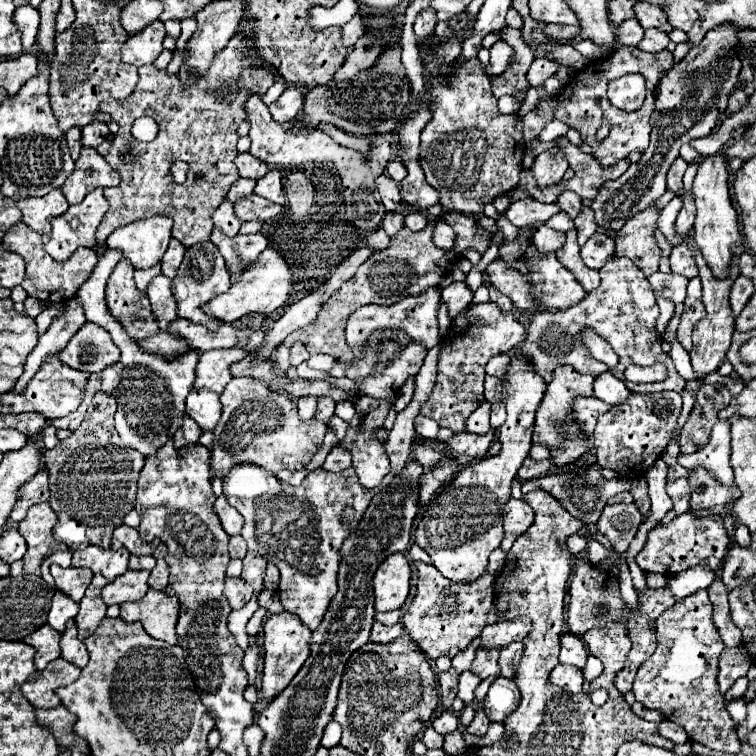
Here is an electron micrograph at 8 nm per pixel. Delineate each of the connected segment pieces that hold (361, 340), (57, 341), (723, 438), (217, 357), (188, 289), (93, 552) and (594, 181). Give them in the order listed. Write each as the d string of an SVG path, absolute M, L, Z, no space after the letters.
M428 288L424 294L420 296L408 296L404 300L400 300L398 304L392 306L362 306L356 312L352 312L352 316L348 318L346 324L346 338L348 344L354 348L356 358L352 362L336 362L334 368L330 370L332 376L342 376L346 374L346 370L350 368L350 364L354 364L358 358L362 358L366 346L368 346L368 338L372 336L372 332L376 330L386 330L386 328L394 328L404 332L406 336L412 338L412 342L422 344L424 348L432 348L440 342L440 334L438 334L438 306L440 306L440 290L438 288Z
M72 298L68 302L64 302L66 310L54 318L54 322L50 324L50 328L40 336L36 348L28 354L28 360L24 364L24 374L18 378L16 382L16 392L24 390L26 384L30 382L30 378L38 372L38 368L54 354L62 352L66 348L66 344L70 342L70 338L74 336L76 330L80 330L84 324L86 324L86 318L84 318L84 310L80 308L78 300Z
M718 420L706 448L698 450L696 454L682 454L678 462L684 468L702 466L720 484L734 486L734 472L730 466L730 424L724 420Z
M220 348L220 350L208 350L200 354L198 366L196 366L196 390L210 390L220 394L224 386L228 384L230 370L228 366L234 364L236 360L242 360L246 352L242 348Z
M200 242L200 244L194 244L192 248L186 250L186 256L178 268L178 274L176 278L172 280L172 292L174 292L174 298L178 302L178 314L182 318L188 318L192 322L200 322L204 326L208 326L210 330L216 328L220 324L220 320L216 320L214 316L208 316L200 310L200 306L204 302L208 302L210 298L226 292L230 288L232 280L230 280L230 272L228 272L228 266L224 262L224 258L220 256L216 244L212 242Z
M86 546L84 550L72 552L72 566L86 566L94 574L102 574L108 580L114 580L116 576L124 574L128 570L128 552L124 548L112 550L112 548L100 548L100 546Z
M558 136L554 142L556 142L556 146L564 152L564 156L566 156L570 168L574 170L574 176L572 176L570 180L562 180L560 184L550 186L550 188L536 188L536 182L534 182L534 178L532 178L532 172L530 172L530 170L522 170L522 174L520 174L520 184L528 190L528 194L530 194L532 198L536 198L536 200L540 200L540 202L548 202L548 204L550 204L550 202L556 202L556 198L560 196L560 192L564 192L564 190L574 190L580 198L588 198L588 200L592 200L592 198L598 194L598 190L600 190L600 186L602 186L604 182L608 182L608 180L616 180L616 178L620 176L620 172L626 172L628 166L630 166L630 160L624 158L624 160L620 160L616 166L602 168L602 166L594 160L592 154L584 154L584 152L582 152L578 146L574 146L566 136Z

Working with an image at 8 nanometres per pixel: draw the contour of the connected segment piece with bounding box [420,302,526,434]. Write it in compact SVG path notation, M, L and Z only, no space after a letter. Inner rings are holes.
M494 302L480 304L480 306L468 306L464 312L458 314L458 318L452 322L448 334L442 338L442 354L438 360L438 378L432 396L422 406L422 414L428 418L434 418L440 426L450 428L452 432L460 434L466 430L466 418L484 402L484 366L486 362L502 354L504 348L510 352L514 346L518 346L526 338L526 330L520 322L514 320L514 316L508 312L500 312L500 308Z

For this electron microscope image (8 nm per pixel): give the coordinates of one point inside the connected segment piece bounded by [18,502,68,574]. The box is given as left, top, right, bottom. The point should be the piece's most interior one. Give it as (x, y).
(36, 528)

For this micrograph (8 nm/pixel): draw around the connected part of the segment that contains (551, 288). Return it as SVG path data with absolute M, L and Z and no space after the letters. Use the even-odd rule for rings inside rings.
M524 228L524 230L520 230L520 236L518 236L514 242L510 242L510 244L508 244L508 242L502 242L502 244L500 244L498 256L500 256L502 260L506 260L508 266L520 270L520 272L528 278L528 282L532 282L532 286L534 286L534 292L532 292L532 294L536 296L536 300L538 300L544 308L566 310L566 308L578 304L578 302L586 296L584 288L580 288L580 282L574 280L572 272L568 272L568 270L558 262L558 258L556 258L554 254L540 254L530 242L532 242L532 240L530 240L530 234L528 234L526 228Z

